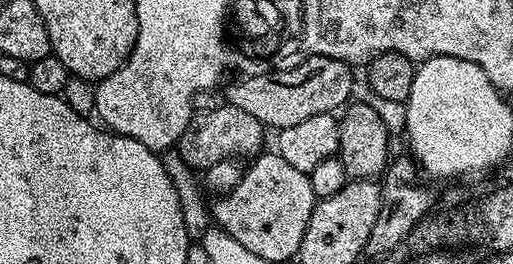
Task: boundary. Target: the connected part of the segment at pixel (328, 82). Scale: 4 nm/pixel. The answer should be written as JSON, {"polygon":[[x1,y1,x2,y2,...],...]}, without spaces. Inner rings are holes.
{"polygon":[[308,56,298,63,302,64,286,68,283,72,271,71,265,76,235,79,235,84,225,89,227,101,232,107,244,110,244,114,252,114,256,122,270,130,296,126,316,114,334,114,351,103,355,72,351,65,327,56]]}

